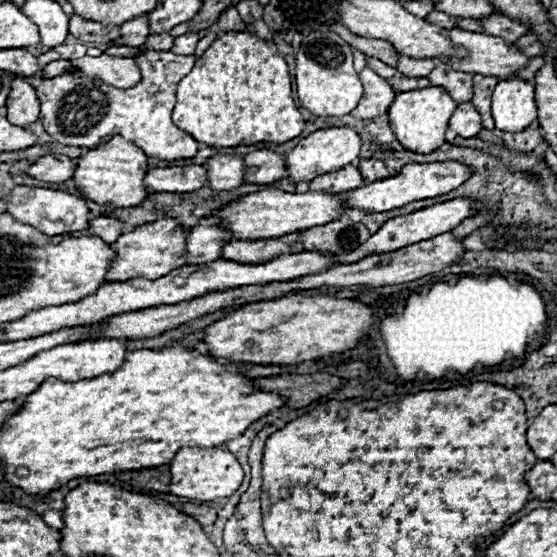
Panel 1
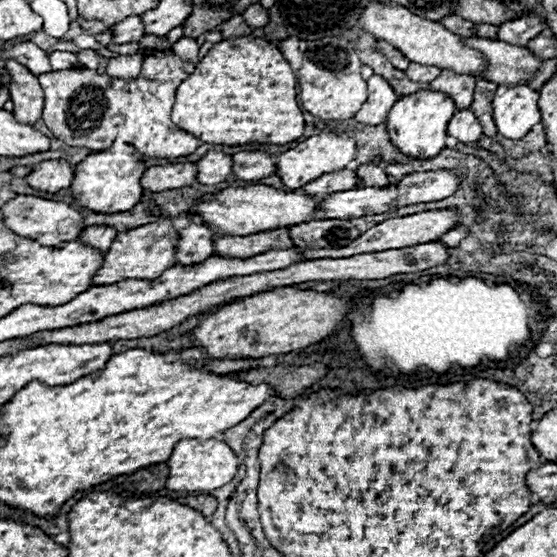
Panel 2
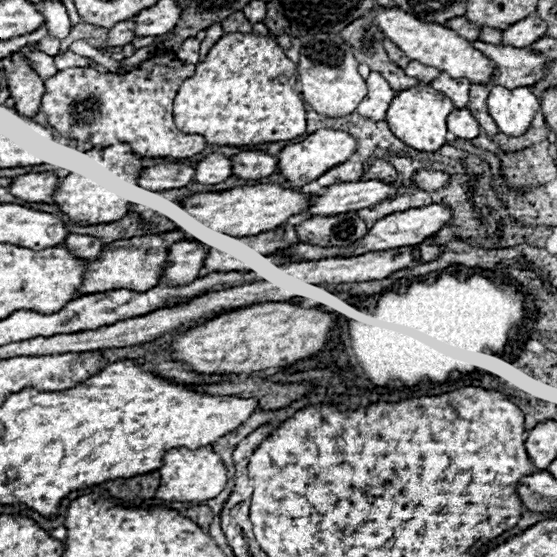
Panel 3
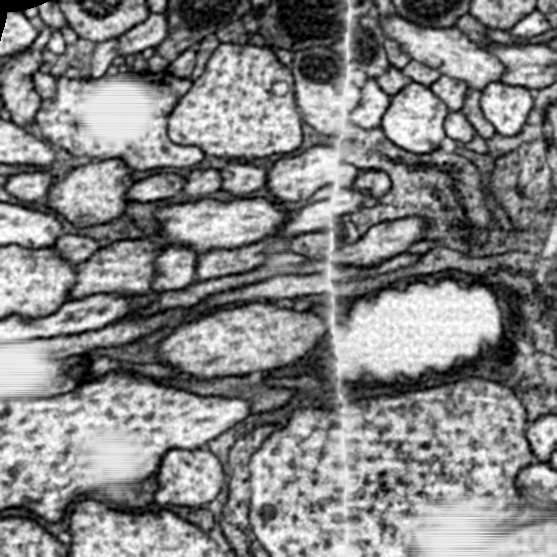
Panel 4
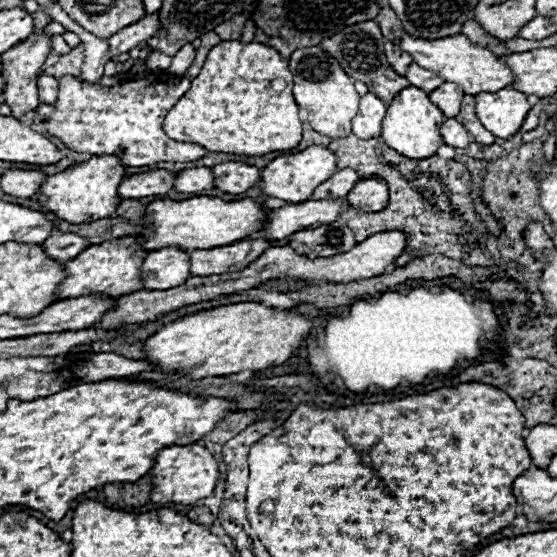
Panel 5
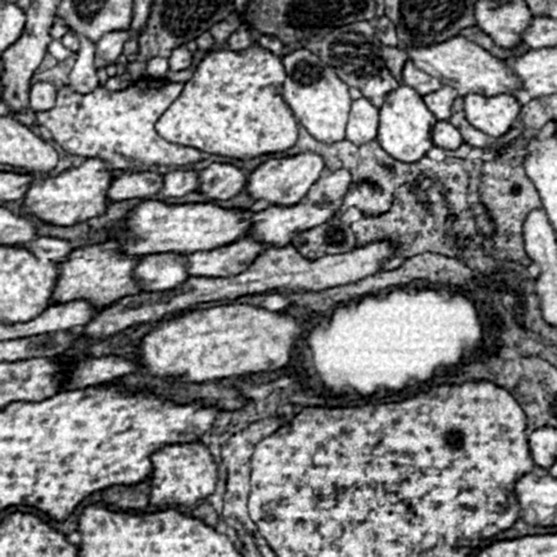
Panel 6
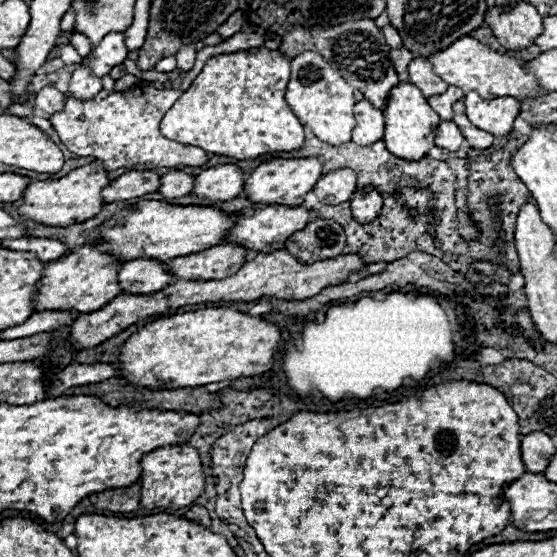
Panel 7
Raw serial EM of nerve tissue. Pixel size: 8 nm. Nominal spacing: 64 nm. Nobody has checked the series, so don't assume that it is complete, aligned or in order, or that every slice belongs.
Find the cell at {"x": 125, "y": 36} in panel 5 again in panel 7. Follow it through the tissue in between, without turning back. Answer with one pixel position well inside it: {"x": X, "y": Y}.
{"x": 111, "y": 53}

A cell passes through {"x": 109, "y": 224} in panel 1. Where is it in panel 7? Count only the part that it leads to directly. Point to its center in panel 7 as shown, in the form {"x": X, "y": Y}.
{"x": 48, "y": 251}

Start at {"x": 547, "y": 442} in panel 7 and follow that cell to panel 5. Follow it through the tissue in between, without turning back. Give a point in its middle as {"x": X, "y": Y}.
{"x": 544, "y": 441}

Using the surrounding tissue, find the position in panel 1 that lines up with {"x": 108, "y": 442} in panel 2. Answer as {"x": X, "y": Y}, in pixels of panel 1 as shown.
{"x": 110, "y": 439}

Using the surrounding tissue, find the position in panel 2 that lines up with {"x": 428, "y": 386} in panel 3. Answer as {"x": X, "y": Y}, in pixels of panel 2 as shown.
{"x": 431, "y": 377}

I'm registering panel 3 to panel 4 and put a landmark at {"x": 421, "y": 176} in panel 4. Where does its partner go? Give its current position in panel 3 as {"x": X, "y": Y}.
{"x": 425, "y": 173}

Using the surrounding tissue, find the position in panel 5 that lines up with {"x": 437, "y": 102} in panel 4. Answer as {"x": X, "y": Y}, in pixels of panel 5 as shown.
{"x": 437, "y": 107}

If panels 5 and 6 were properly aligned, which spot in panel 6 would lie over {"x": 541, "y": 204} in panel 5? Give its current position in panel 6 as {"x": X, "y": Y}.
{"x": 546, "y": 203}

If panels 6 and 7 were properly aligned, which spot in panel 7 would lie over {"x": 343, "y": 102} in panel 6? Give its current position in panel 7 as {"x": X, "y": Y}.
{"x": 348, "y": 101}

